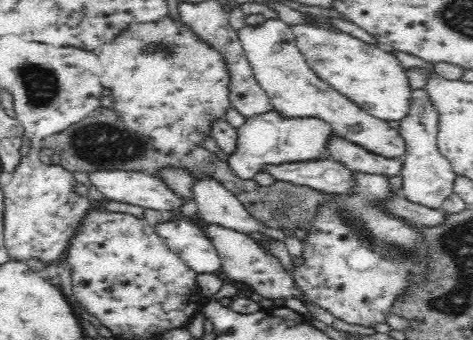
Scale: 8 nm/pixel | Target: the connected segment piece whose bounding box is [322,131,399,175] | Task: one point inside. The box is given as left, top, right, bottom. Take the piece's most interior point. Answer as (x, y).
(355, 158)

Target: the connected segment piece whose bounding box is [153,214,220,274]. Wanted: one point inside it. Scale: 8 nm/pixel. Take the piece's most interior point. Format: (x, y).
(188, 241)

